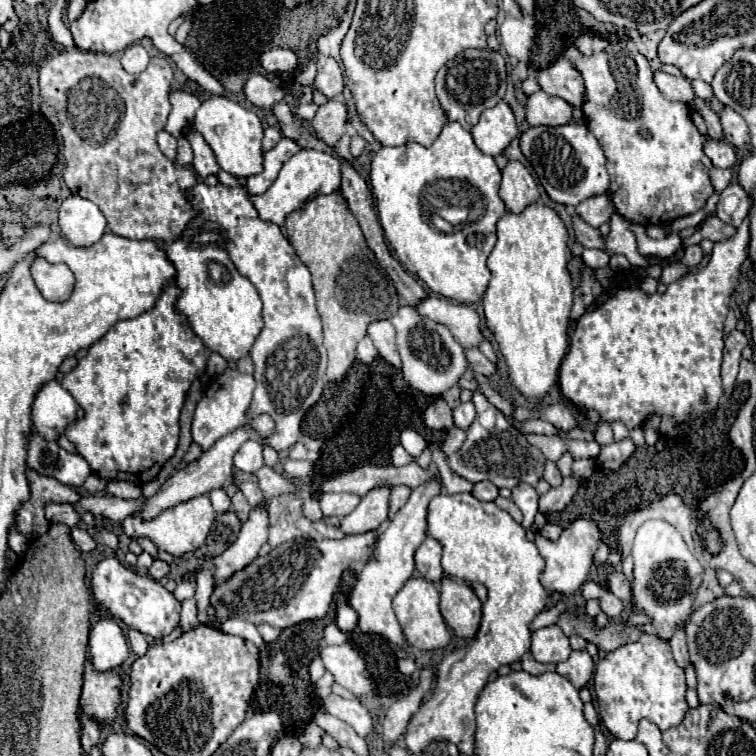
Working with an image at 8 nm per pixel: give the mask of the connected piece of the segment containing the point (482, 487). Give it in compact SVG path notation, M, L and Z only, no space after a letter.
M488 480L476 482L476 484L474 484L474 490L472 490L472 496L476 496L478 500L490 502L490 500L494 500L494 498L498 496L498 488L496 488L492 482L488 482Z

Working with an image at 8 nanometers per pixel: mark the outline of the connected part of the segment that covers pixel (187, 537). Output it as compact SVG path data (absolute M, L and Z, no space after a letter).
M202 494L202 496L196 496L192 500L176 504L174 508L170 508L166 514L162 512L152 522L140 522L136 518L130 520L130 516L128 516L122 522L122 528L130 538L146 536L158 546L158 550L164 550L164 552L168 552L172 556L182 556L186 552L194 552L196 548L200 548L204 544L204 540L206 540L206 536L208 536L208 532L212 528L214 518L216 518L216 512L214 512L214 508L210 504L210 498L206 494Z

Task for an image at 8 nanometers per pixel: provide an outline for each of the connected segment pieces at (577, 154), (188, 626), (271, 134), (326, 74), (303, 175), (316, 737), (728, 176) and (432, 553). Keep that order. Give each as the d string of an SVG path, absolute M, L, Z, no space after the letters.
M566 124L566 126L532 126L526 128L520 136L520 148L526 160L532 164L540 184L546 188L548 196L566 206L576 206L586 198L608 194L610 192L610 178L606 172L606 156L586 128L586 124Z
M194 599L185 600L181 604L180 627L186 632L199 626L200 622L197 617L197 608Z
M266 128L266 130L264 130L262 148L264 148L264 150L270 150L270 148L274 148L280 140L282 140L282 134L280 134L278 128Z
M318 56L320 68L314 82L314 90L320 90L326 98L336 98L344 90L344 76L342 68L332 56Z
M300 150L282 166L278 178L264 194L250 196L250 198L262 220L284 226L284 218L290 212L298 210L306 200L310 200L316 194L334 192L338 188L340 188L340 160L318 150Z
M316 718L306 726L304 734L300 734L300 744L304 748L318 748L322 744L322 736L326 734L326 730L322 730L318 724L316 724Z
M733 165L732 168L726 168L726 170L720 170L720 168L712 168L710 176L712 176L712 184L716 190L724 190L728 184L731 184L732 180L736 176L736 167Z
M426 538L420 548L416 550L416 568L420 574L438 584L442 580L442 564L440 564L440 542Z

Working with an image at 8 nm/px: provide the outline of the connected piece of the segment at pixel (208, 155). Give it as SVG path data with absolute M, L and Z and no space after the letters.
M190 130L190 134L186 138L188 138L188 142L192 144L192 150L194 150L192 166L194 166L196 174L200 174L202 178L206 178L210 174L218 174L220 166L216 162L216 156L214 156L212 148L206 144L206 140L200 136L200 132Z

